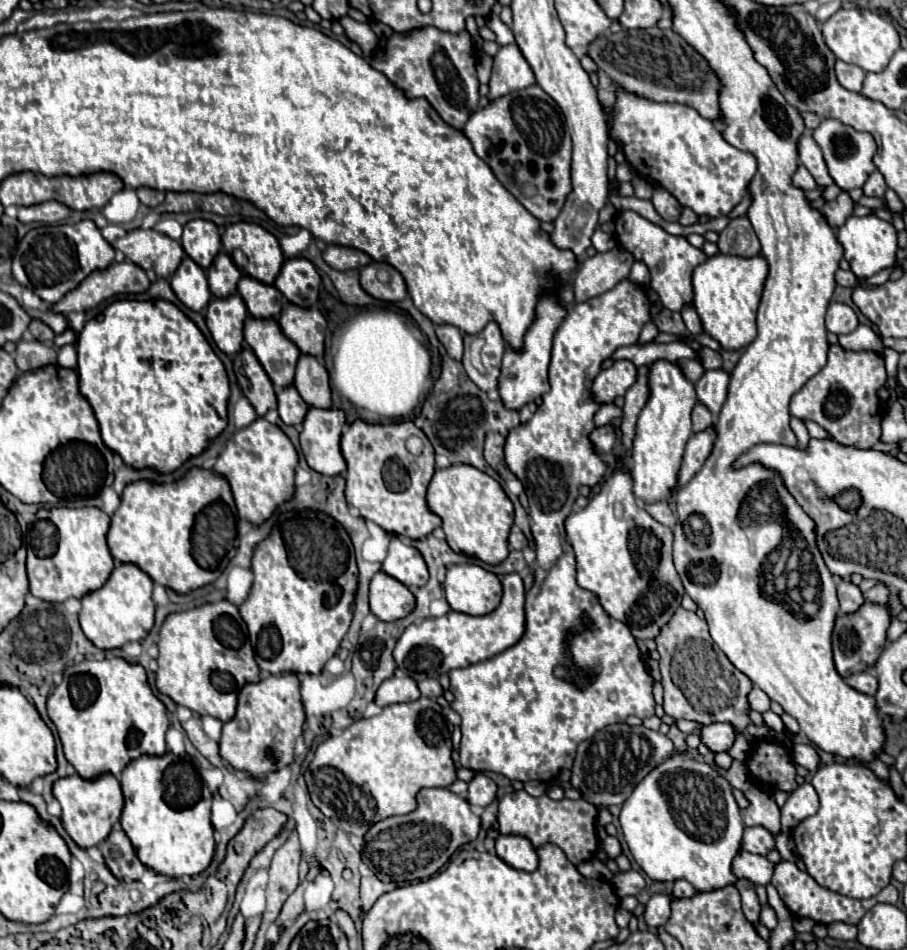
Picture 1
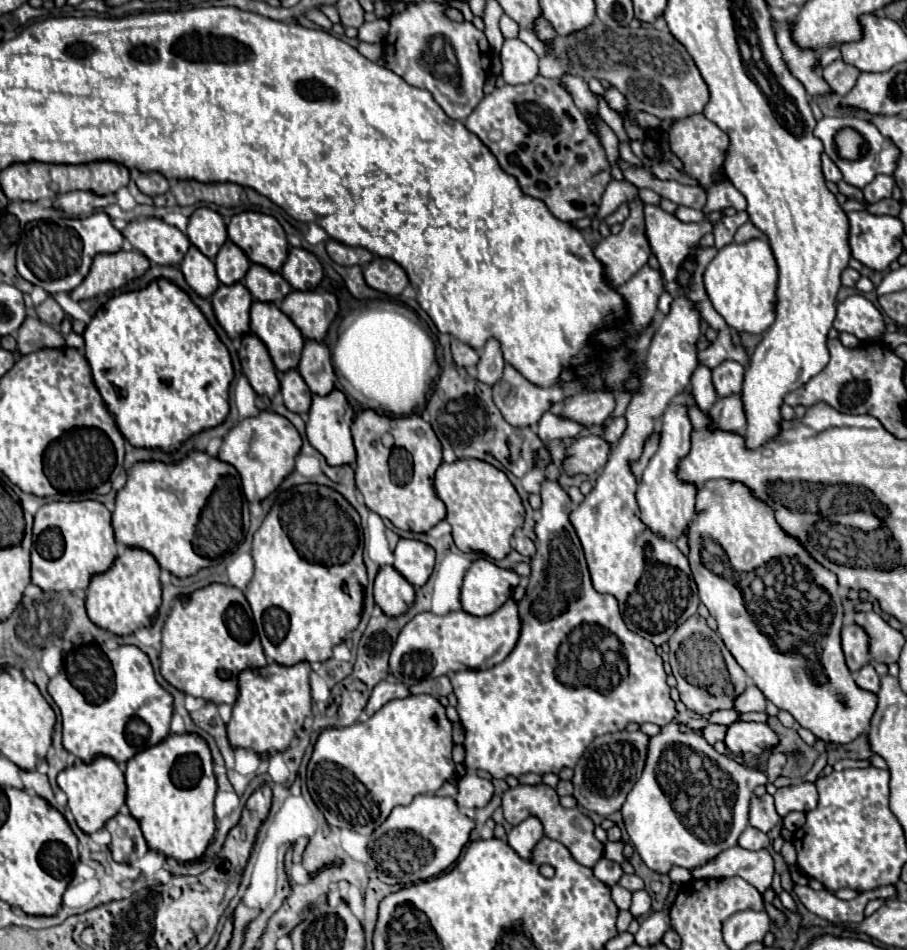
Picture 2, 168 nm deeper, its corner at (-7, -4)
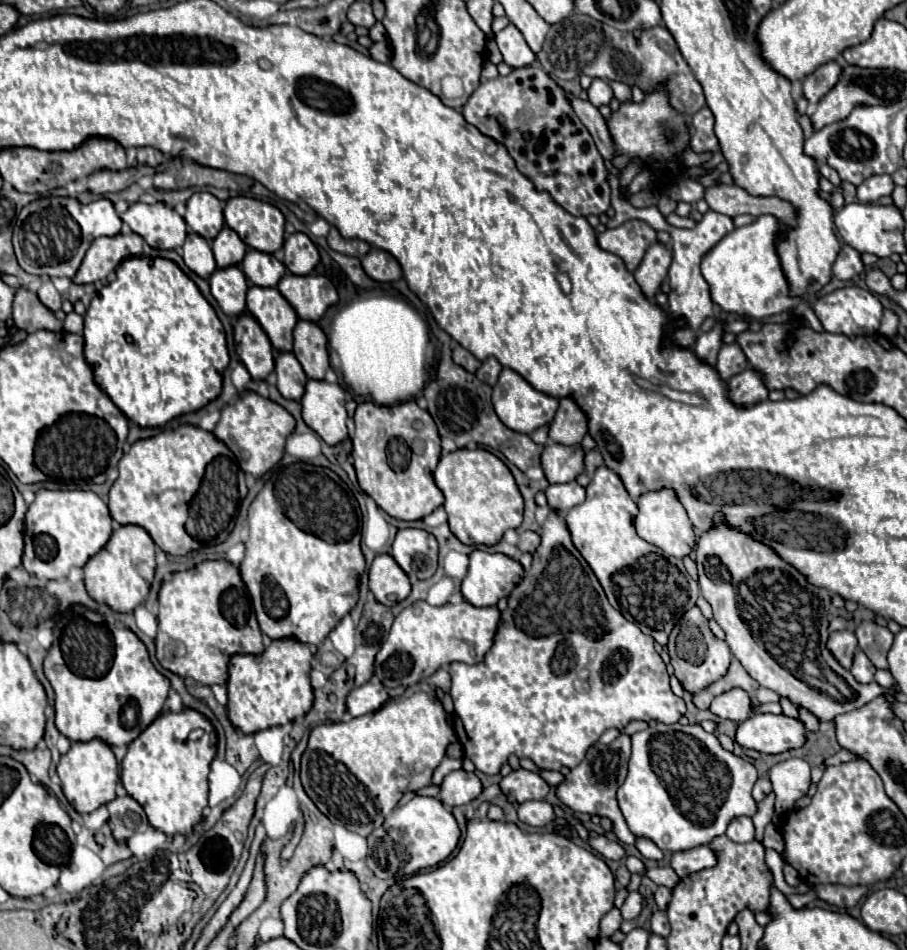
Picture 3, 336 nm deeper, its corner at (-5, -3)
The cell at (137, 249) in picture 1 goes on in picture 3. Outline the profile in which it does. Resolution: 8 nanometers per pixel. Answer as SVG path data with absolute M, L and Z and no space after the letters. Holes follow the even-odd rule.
M131 203L121 219L155 249L177 249L187 237L187 223L165 203Z

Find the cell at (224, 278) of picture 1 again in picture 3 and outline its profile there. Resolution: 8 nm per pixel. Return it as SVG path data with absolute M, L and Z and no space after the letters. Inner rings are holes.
M223 227L219 231L219 235L213 239L213 255L215 255L215 261L219 267L239 265L243 261L245 253L247 253L247 245L229 227Z

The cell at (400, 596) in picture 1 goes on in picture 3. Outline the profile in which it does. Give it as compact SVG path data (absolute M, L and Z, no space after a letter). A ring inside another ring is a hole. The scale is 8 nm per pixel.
M383 553L375 557L369 569L369 589L379 603L393 607L409 595L411 583L407 573L395 563L395 559Z

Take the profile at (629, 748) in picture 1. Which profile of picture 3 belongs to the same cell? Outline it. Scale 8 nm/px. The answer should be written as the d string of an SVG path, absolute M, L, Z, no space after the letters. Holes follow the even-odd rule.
M619 735L609 745L595 745L595 747L591 747L587 751L585 759L575 769L571 769L565 775L563 783L559 783L555 787L555 793L557 793L559 801L565 807L573 809L573 811L599 815L599 817L609 817L613 821L613 831L619 837L619 841L633 845L635 837L629 831L629 827L627 827L627 823L625 823L625 819L623 819L623 815L619 811L617 797L615 797L615 791L617 791L619 783L623 783L623 779L627 775L627 759L629 759L629 755L631 755L631 739L627 735Z

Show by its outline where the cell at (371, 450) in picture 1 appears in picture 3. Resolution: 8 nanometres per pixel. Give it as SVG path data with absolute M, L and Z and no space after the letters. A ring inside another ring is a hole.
M363 401L355 409L355 431L353 439L353 465L357 471L357 479L361 489L375 499L375 503L391 517L403 521L415 521L429 515L433 509L443 505L443 493L433 481L433 469L441 456L441 438L437 433L435 421L429 411L421 409L415 401L405 401L393 407L375 405L373 401Z

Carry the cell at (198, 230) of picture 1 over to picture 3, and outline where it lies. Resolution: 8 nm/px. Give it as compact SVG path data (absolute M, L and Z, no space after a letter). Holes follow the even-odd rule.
M197 191L189 197L187 213L183 219L191 227L191 231L199 233L209 243L215 239L215 235L225 225L221 201L209 191Z

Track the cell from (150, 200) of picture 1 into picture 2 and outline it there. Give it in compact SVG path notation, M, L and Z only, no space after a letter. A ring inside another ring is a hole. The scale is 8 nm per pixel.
M149 172L149 174L139 174L137 176L137 188L143 194L155 198L155 196L161 196L161 194L165 194L169 190L169 182L161 174Z

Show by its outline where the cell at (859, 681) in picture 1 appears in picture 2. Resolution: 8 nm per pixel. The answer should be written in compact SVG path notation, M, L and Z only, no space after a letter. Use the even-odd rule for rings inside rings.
M867 664L865 668L861 668L861 672L855 672L853 674L855 678L855 684L863 690L869 690L873 694L879 692L879 674L875 672L875 668L871 664Z

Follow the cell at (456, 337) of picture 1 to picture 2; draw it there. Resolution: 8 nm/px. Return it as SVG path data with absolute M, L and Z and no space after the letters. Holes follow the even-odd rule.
M451 338L451 352L453 352L453 360L459 366L467 368L467 370L473 370L475 364L477 364L477 360L479 360L477 352L469 344L465 344L465 342L457 340L457 338Z

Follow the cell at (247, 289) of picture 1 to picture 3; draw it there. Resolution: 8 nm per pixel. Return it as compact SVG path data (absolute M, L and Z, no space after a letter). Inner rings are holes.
M249 249L241 261L241 269L253 285L259 287L277 287L279 279L285 275L287 267L269 253Z

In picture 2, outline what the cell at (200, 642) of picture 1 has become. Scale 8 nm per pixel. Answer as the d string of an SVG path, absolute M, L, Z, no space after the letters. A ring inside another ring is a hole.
M211 584L175 602L163 628L161 674L179 692L213 704L233 706L239 692L239 674L267 666L251 608L241 590Z

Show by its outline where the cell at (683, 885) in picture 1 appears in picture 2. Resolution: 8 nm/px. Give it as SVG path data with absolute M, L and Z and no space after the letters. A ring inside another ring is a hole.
M673 868L673 872L669 872L669 878L673 880L673 884L677 886L683 886L687 882L691 882L691 872L687 868Z

